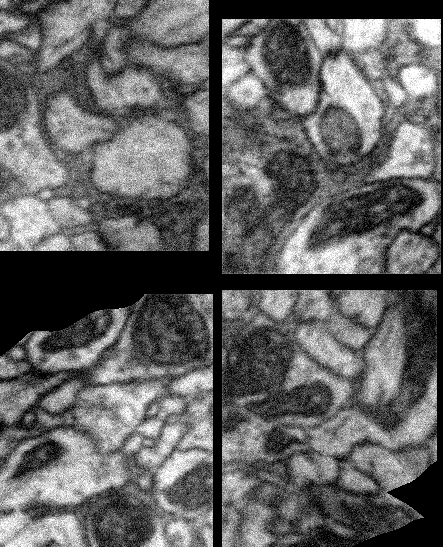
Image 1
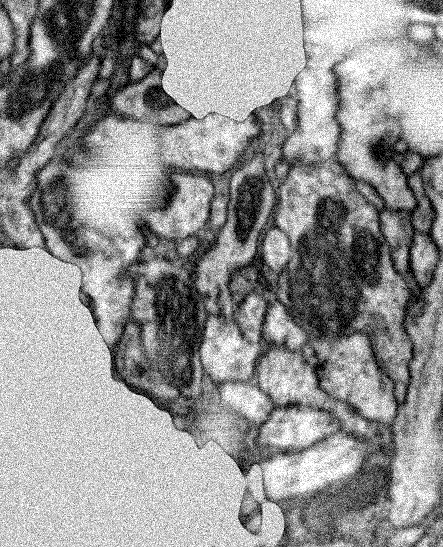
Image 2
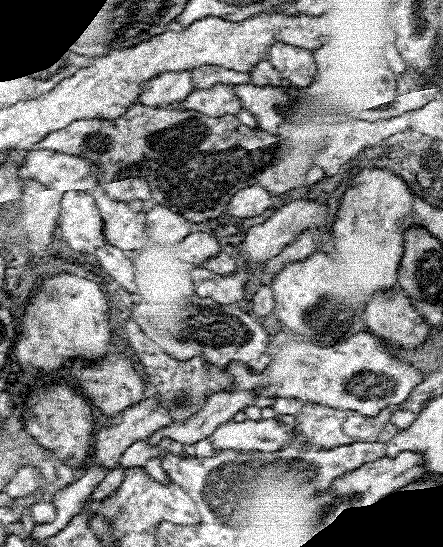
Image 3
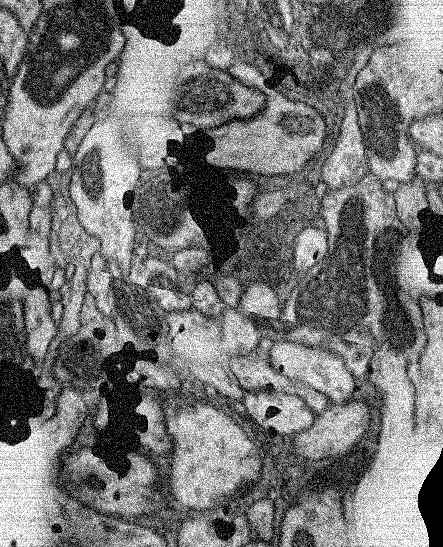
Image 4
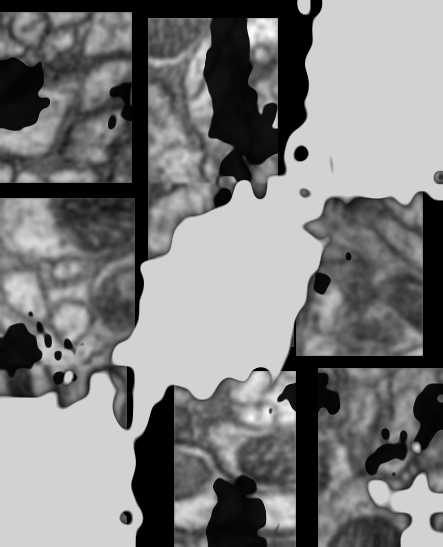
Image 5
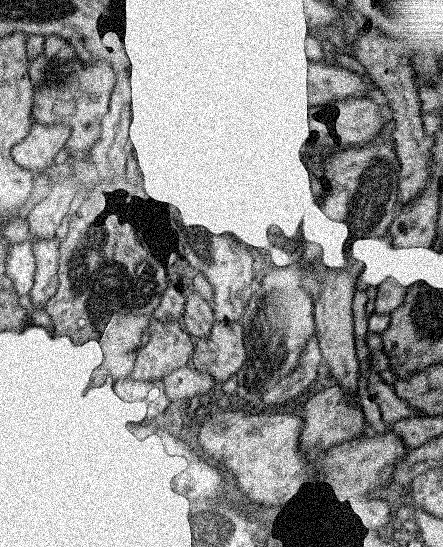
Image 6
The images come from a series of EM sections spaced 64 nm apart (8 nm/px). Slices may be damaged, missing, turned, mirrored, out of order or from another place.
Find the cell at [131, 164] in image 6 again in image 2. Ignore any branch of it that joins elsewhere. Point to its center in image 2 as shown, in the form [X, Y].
[287, 106]

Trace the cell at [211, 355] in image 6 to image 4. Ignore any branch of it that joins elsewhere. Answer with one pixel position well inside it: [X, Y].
[193, 335]

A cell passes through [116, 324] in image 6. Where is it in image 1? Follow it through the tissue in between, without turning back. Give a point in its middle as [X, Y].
[318, 341]

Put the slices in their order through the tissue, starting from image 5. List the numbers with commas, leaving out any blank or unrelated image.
5, 1, 4, 3, 2, 6

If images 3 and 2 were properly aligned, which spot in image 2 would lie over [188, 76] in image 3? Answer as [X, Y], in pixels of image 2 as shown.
[427, 241]

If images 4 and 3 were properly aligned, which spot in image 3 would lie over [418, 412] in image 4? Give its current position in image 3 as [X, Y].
[0, 96]

